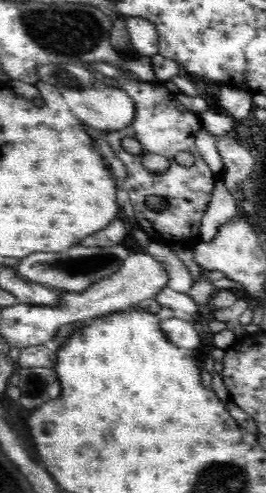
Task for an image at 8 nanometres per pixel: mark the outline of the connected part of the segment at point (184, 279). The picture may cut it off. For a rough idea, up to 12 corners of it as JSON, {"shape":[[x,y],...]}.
{"shape":[[148,238],[146,250],[163,264],[167,288],[188,294],[195,281],[188,265]]}

